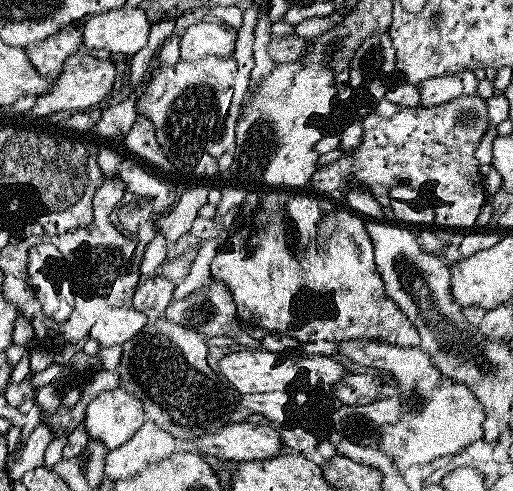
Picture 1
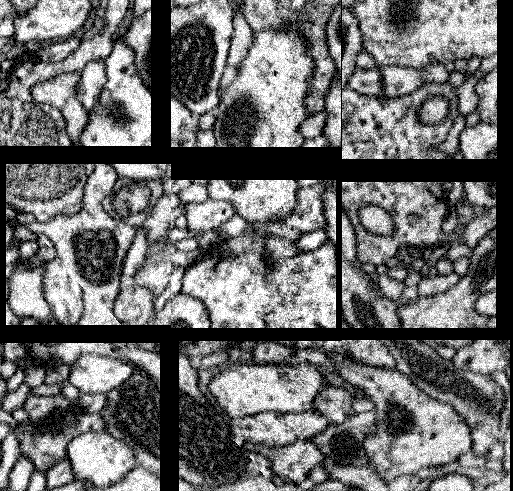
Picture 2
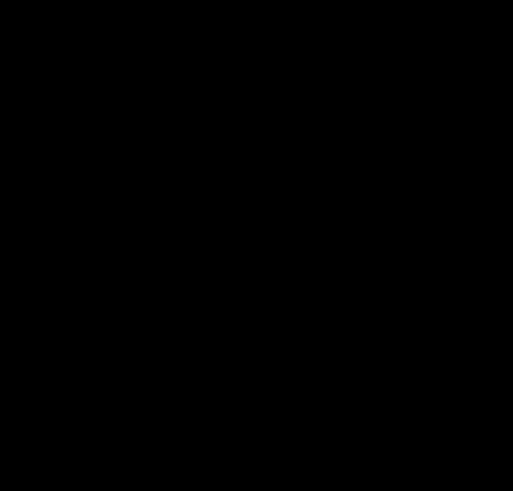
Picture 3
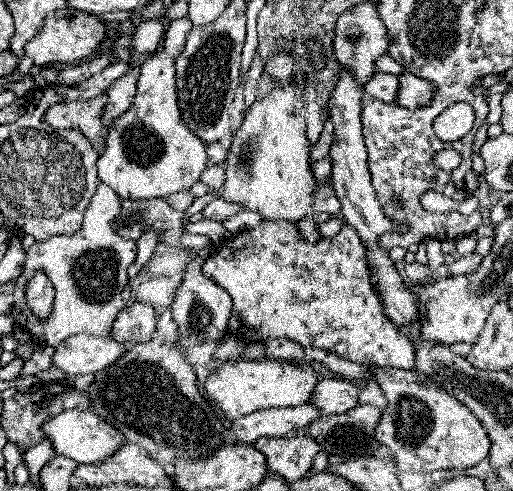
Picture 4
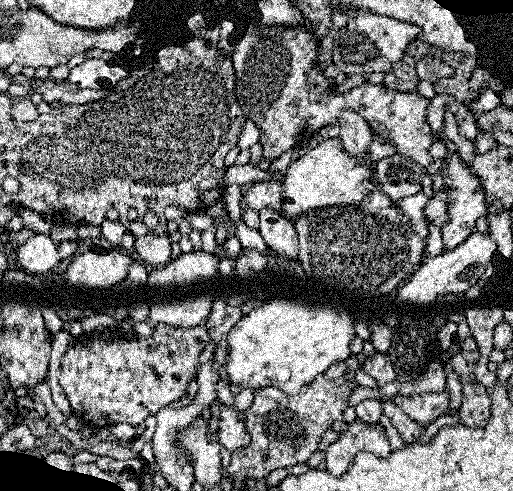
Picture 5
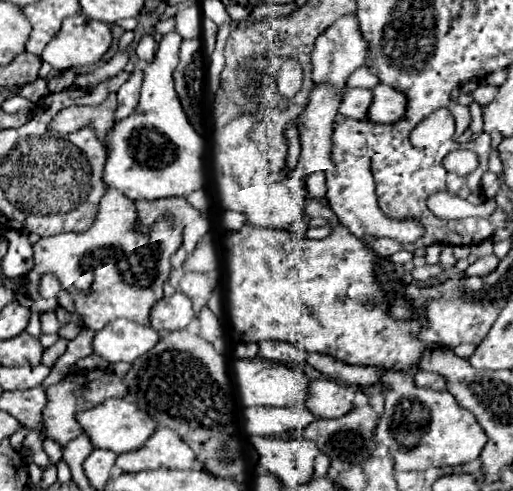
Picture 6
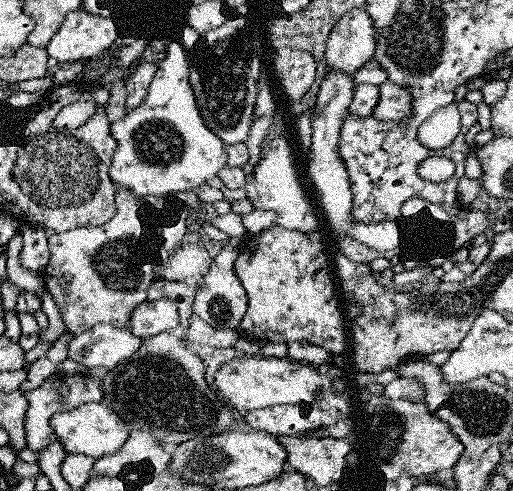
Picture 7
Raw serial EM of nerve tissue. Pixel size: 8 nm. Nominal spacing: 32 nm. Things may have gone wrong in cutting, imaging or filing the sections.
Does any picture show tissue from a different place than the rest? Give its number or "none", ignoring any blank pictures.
5

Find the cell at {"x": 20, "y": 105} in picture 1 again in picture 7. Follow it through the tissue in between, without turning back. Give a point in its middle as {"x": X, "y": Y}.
{"x": 49, "y": 11}

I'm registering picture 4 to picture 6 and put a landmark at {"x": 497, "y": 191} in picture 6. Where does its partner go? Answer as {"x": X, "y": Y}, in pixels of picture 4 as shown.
{"x": 480, "y": 188}

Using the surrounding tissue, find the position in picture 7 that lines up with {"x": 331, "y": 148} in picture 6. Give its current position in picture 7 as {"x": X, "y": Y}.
{"x": 342, "y": 145}

